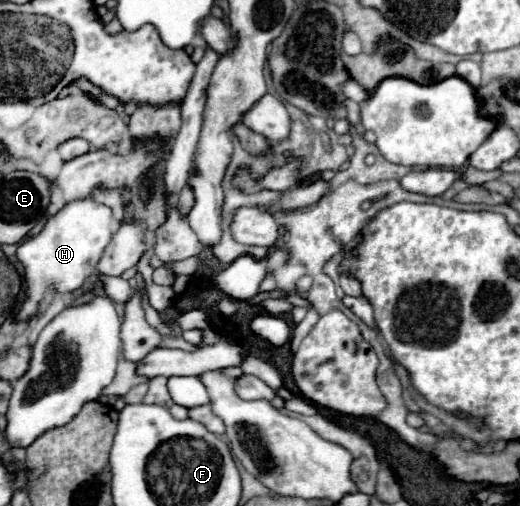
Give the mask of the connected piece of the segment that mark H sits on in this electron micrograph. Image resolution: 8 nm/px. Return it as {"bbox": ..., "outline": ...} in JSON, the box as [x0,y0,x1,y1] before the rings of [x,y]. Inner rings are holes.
{"bbox":[16,199,116,321],"outline":[[[82,199],[64,205],[56,217],[50,217],[46,221],[46,227],[40,235],[24,241],[18,247],[16,255],[26,269],[28,291],[26,291],[24,305],[16,315],[16,321],[24,321],[32,313],[38,313],[44,295],[52,287],[64,295],[76,291],[82,285],[82,281],[90,273],[94,273],[94,265],[102,257],[104,247],[110,243],[114,229],[116,229],[116,221],[112,217],[112,211],[106,205],[96,203],[94,199]]]}

